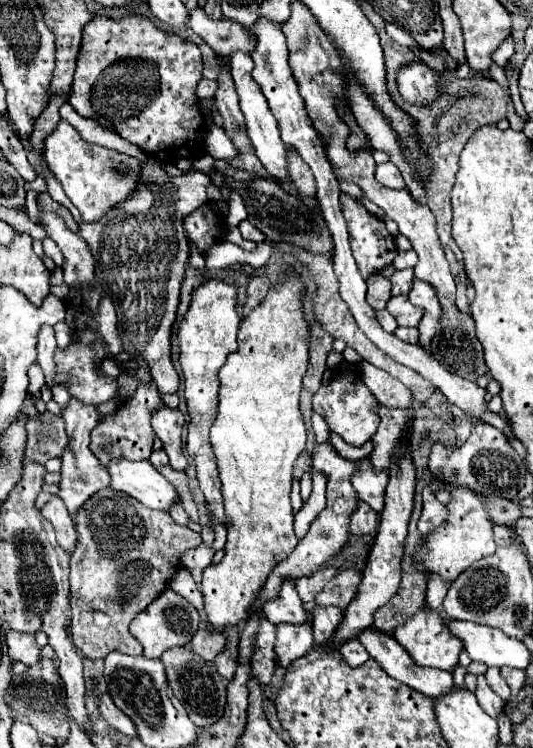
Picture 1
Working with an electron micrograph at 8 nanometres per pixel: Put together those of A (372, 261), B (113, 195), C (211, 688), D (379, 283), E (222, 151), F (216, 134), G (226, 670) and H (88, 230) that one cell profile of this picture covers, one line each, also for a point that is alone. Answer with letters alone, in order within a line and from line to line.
A
B
C
D
E F
G
H

